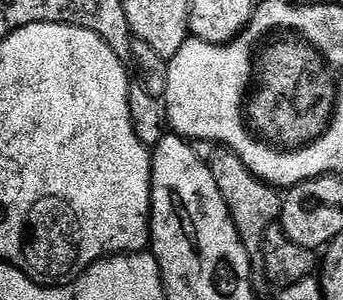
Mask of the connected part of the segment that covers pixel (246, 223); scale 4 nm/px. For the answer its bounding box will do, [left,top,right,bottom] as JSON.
[208,147,283,271]

